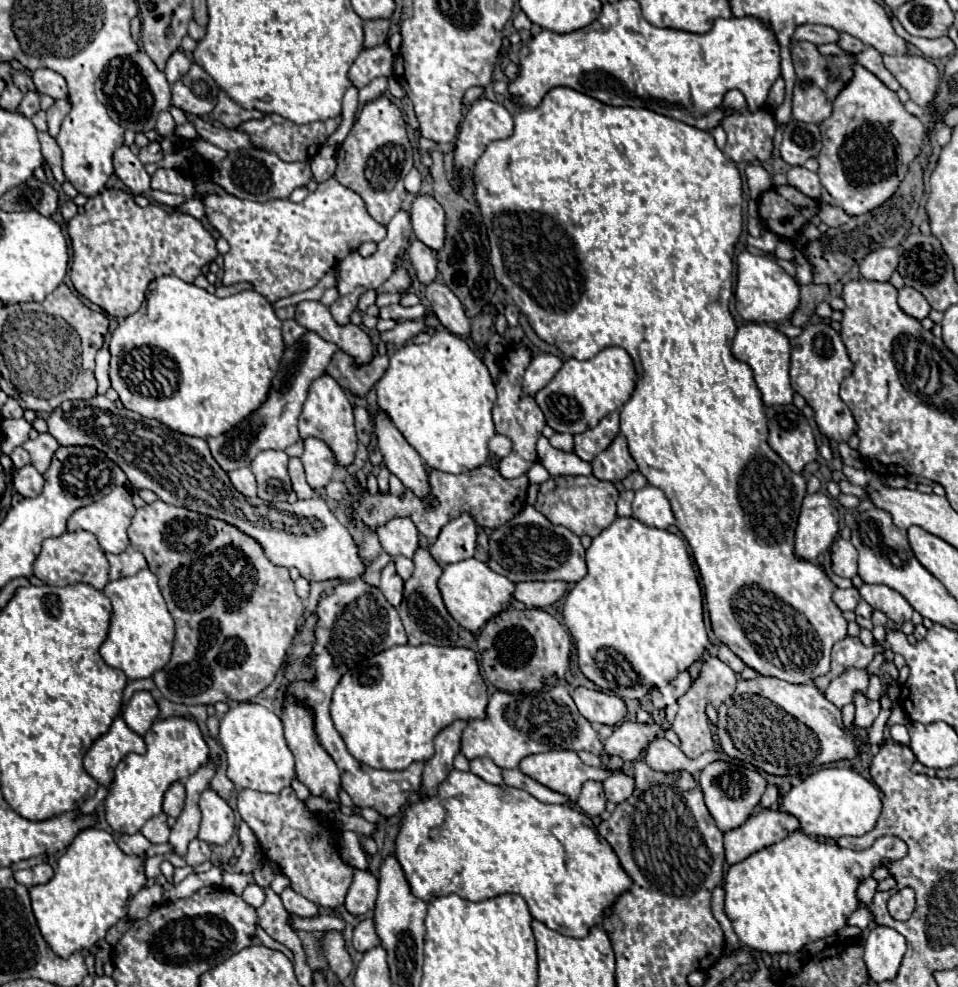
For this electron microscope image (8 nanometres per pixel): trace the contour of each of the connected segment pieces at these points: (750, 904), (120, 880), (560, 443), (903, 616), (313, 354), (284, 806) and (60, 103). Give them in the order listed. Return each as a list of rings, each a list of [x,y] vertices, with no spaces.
[[[803,830],[791,832],[781,842],[763,848],[745,860],[731,864],[725,874],[725,912],[731,918],[733,930],[739,942],[757,952],[781,954],[799,952],[805,944],[835,934],[845,926],[847,918],[859,908],[857,888],[865,878],[871,878],[873,870],[885,862],[895,862],[907,856],[907,844],[897,836],[881,836],[867,850],[847,850],[835,842],[825,842],[807,836]]]
[[[87,828],[79,832],[71,846],[61,854],[49,884],[33,886],[29,890],[33,914],[51,950],[61,958],[69,958],[73,952],[91,948],[103,940],[107,930],[127,916],[129,900],[147,886],[145,860],[155,854],[171,852],[171,844],[165,842],[151,846],[143,856],[129,856],[119,850],[113,836],[105,830]]]
[[[553,434],[549,438],[551,446],[557,448],[557,450],[563,450],[563,452],[573,452],[573,436],[571,434]]]
[[[863,584],[859,588],[863,600],[867,604],[871,604],[875,610],[881,610],[883,614],[889,616],[889,620],[903,624],[907,620],[911,620],[913,614],[913,606],[893,588],[889,586],[871,586],[871,584]]]
[[[307,332],[301,340],[297,340],[291,348],[285,350],[281,368],[277,370],[277,376],[273,378],[265,404],[257,412],[253,412],[253,416],[245,418],[237,428],[233,428],[217,438],[207,440],[213,458],[225,472],[249,466],[253,456],[257,456],[263,450],[285,450],[287,446],[301,440],[299,432],[297,432],[297,418],[299,418],[303,402],[307,398],[307,388],[309,388],[311,380],[315,380],[317,376],[321,376],[327,370],[335,352],[337,352],[337,346],[315,336],[315,332]]]
[[[285,788],[279,794],[239,790],[237,810],[255,832],[261,848],[267,850],[269,858],[281,866],[283,874],[289,876],[295,892],[325,908],[337,908],[345,902],[345,894],[353,880],[353,868],[343,864],[339,858],[331,836],[333,826],[317,822],[305,804],[297,800],[293,788]]]
[[[57,100],[49,110],[47,110],[47,124],[49,124],[49,134],[56,138],[61,126],[61,120],[69,114],[71,102],[69,100]]]

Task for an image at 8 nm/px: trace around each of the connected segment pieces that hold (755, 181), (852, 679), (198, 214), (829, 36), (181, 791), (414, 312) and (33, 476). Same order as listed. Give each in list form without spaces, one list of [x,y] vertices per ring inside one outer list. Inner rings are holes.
[[[749,164],[747,170],[745,170],[745,176],[747,176],[747,184],[749,184],[749,190],[751,190],[751,198],[757,198],[757,194],[765,188],[771,188],[771,176],[759,166],[759,164]]]
[[[851,668],[837,676],[825,690],[825,698],[833,702],[837,708],[843,708],[845,704],[853,702],[855,692],[866,695],[869,686],[869,672],[863,668]]]
[[[193,198],[193,200],[185,202],[185,204],[181,204],[179,210],[193,216],[193,218],[197,218],[197,220],[201,220],[205,216],[205,204],[199,198]]]
[[[803,24],[803,26],[797,26],[795,28],[795,34],[793,34],[795,40],[807,40],[807,42],[813,42],[813,44],[825,44],[825,42],[837,42],[839,38],[839,32],[829,28],[829,26],[819,26],[819,24]]]
[[[181,782],[177,784],[171,784],[171,788],[165,792],[165,800],[163,800],[163,812],[167,816],[173,816],[177,818],[183,810],[183,804],[185,804],[185,788]]]
[[[391,304],[391,306],[383,306],[379,310],[379,318],[393,318],[393,320],[417,320],[425,316],[425,306],[417,304],[411,308],[405,308],[401,304]]]
[[[27,464],[19,470],[15,470],[13,484],[21,496],[37,496],[37,494],[41,494],[41,488],[43,488],[43,476],[37,472],[37,468],[33,464]]]

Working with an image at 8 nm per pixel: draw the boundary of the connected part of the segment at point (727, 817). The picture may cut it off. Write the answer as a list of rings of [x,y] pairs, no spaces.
[[[713,762],[707,768],[703,768],[699,784],[701,784],[703,796],[705,796],[707,808],[713,816],[717,828],[723,832],[741,826],[749,818],[751,810],[759,804],[759,798],[763,796],[765,788],[767,788],[767,782],[759,772],[745,770],[745,768],[743,768],[743,772],[739,772],[739,770],[731,768],[731,764],[727,764],[727,762]]]

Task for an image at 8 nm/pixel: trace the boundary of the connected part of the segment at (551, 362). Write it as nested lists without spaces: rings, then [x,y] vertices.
[[[537,354],[531,360],[531,364],[527,366],[525,376],[523,376],[525,394],[535,396],[559,372],[561,364],[563,364],[563,360],[555,354]]]

